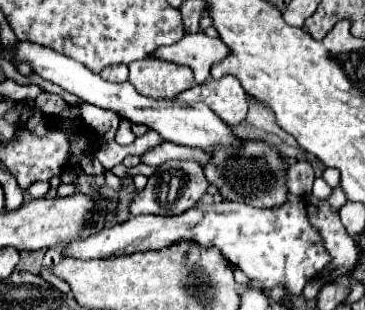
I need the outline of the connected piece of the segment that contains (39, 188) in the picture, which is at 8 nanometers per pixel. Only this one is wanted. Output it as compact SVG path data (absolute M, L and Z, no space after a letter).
M38 181L32 184L28 192L33 199L43 198L51 189L51 185L48 181Z

